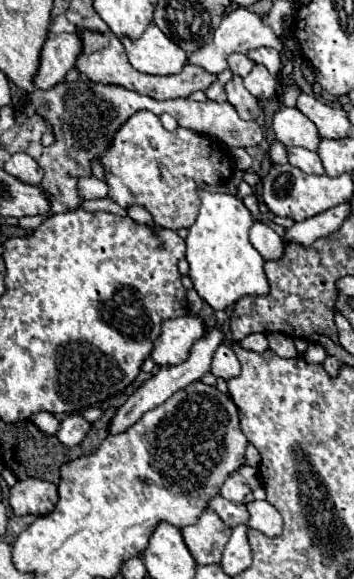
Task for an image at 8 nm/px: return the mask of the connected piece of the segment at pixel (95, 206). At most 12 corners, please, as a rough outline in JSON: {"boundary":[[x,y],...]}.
{"boundary":[[113,199],[83,201],[85,211],[107,211],[127,217],[127,211]]}

